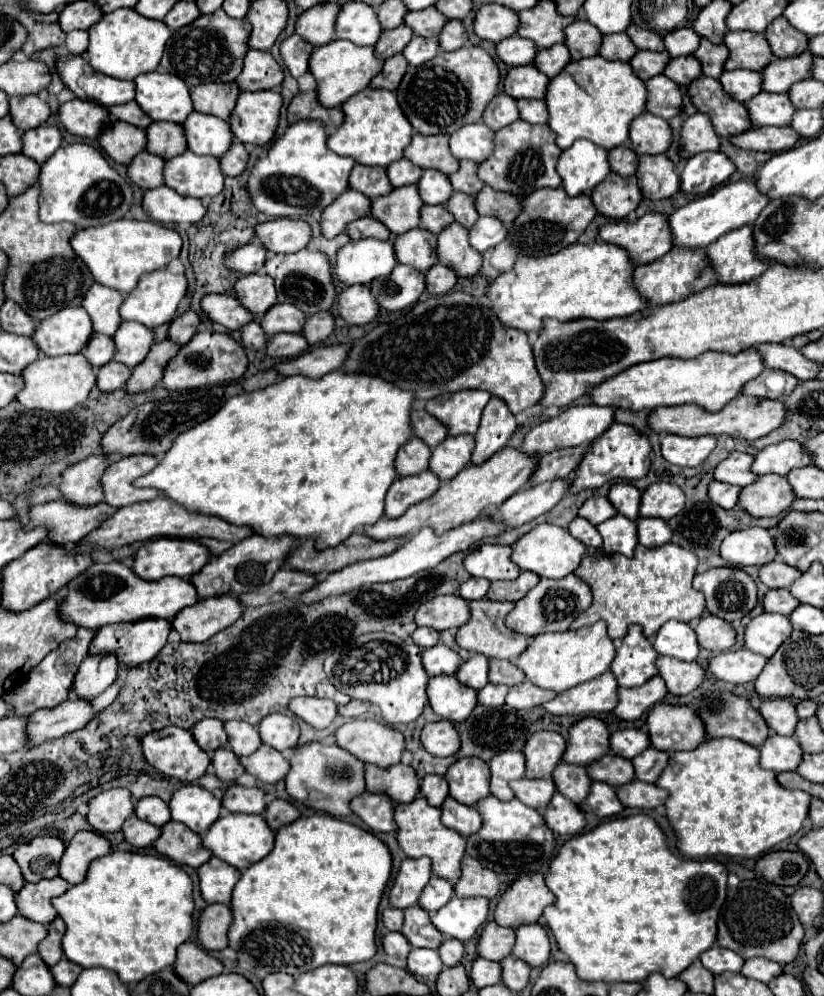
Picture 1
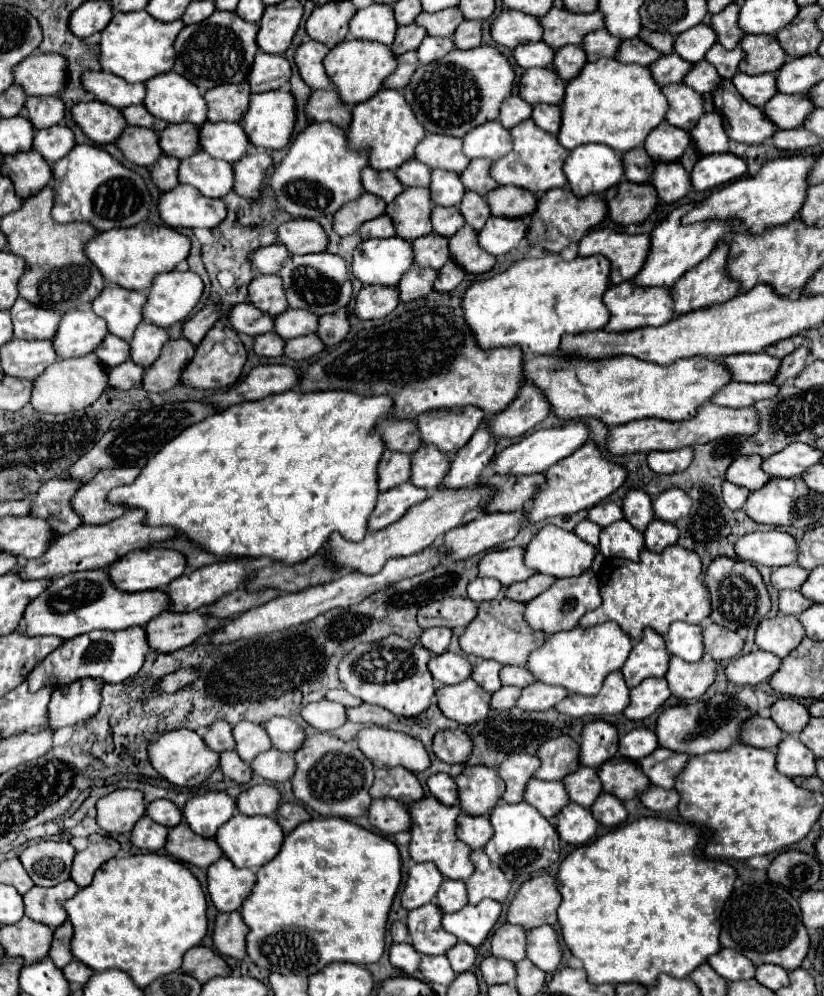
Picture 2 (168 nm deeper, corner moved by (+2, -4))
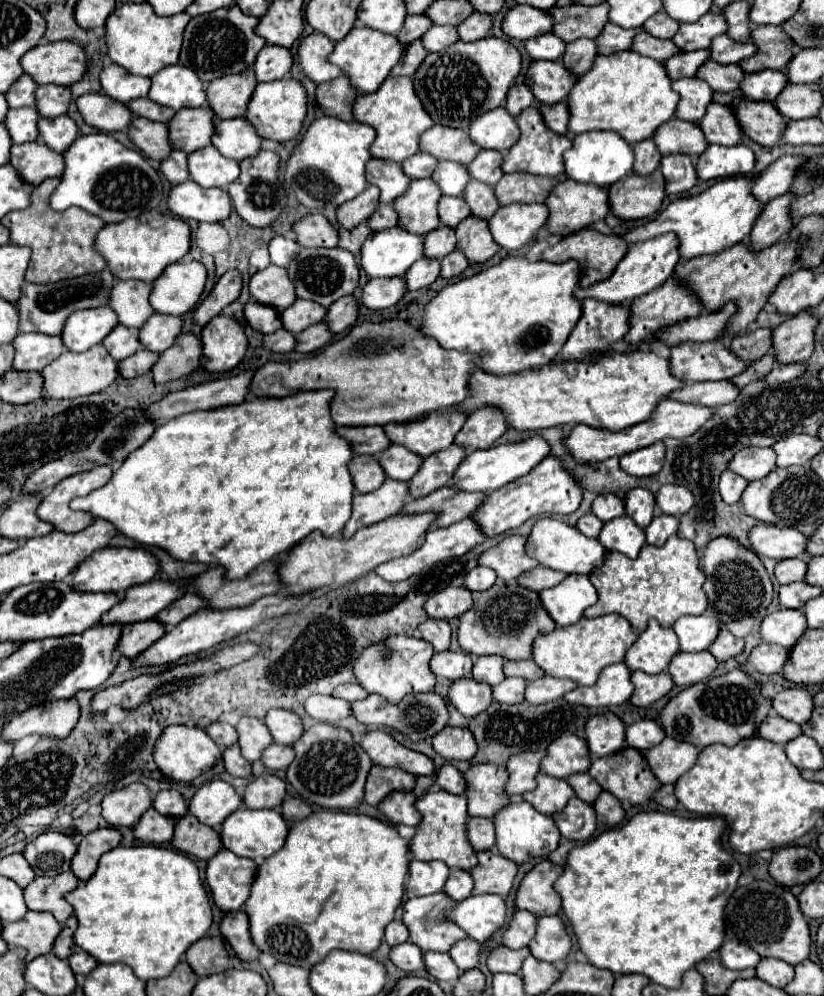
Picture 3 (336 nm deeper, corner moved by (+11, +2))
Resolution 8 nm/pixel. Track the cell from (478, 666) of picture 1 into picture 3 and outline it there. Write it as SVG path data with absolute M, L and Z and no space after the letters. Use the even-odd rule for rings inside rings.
M479 656L473 666L473 678L477 682L485 682L491 686L497 686L505 680L503 674L503 658L501 656Z

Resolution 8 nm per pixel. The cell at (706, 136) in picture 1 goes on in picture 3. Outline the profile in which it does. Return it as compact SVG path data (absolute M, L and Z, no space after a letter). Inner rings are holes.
M711 102L707 108L707 114L699 120L699 126L705 132L705 138L709 144L735 146L743 138L743 130L735 116L735 110L725 104Z

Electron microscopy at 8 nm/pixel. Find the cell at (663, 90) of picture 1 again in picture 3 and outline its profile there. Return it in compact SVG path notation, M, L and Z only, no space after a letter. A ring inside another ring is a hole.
M681 78L673 82L673 90L681 94L677 118L699 122L705 116L705 110L713 96L713 90L709 88L709 84L701 78Z

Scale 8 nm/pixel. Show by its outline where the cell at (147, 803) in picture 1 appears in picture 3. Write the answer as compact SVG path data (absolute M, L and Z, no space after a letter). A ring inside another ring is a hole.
M163 790L155 796L153 808L165 816L181 818L187 814L187 800L177 790Z

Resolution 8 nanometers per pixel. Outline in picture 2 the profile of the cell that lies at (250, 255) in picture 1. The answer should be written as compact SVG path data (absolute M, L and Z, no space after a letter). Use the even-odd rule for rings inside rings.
M270 244L260 250L252 250L252 254L248 256L248 262L260 274L276 274L288 256L290 254L288 250L284 250L282 244Z

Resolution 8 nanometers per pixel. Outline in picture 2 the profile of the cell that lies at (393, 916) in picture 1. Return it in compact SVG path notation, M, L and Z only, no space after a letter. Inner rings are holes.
M394 922L390 926L390 936L394 942L408 942L408 928L402 922Z

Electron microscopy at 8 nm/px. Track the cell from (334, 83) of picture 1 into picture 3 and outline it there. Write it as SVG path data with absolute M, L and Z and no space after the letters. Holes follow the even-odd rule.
M355 26L341 42L335 44L333 54L329 56L331 64L337 64L341 70L345 70L345 74L351 78L351 84L361 90L361 92L375 92L385 78L389 78L391 68L395 68L395 64L401 60L403 56L403 44L399 44L399 40L391 34L367 28L367 26Z

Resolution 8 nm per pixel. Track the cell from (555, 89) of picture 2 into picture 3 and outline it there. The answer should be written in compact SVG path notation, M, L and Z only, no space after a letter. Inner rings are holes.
M545 60L529 66L525 82L541 104L555 104L567 100L567 92L571 92L575 80L577 76L569 72L561 60Z

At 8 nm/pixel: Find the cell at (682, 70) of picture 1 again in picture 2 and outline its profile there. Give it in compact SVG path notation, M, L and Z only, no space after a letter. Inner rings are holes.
M700 60L694 64L692 72L688 72L684 76L684 84L692 86L692 90L696 90L698 94L706 94L716 90L716 86L722 82L722 78L718 76L716 68L712 64L708 64L706 60Z

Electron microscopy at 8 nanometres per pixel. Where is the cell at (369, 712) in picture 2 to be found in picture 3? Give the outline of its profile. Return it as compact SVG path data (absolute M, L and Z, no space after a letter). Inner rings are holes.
M419 692L419 694L411 694L411 696L405 696L399 704L391 704L387 700L383 700L383 696L379 694L371 694L369 698L365 700L359 700L359 702L353 702L351 704L353 708L353 716L367 724L367 726L387 726L387 728L393 728L401 734L407 734L409 740L427 740L431 742L431 738L435 734L439 734L445 726L447 726L447 720L449 720L449 710L447 710L447 702L435 694L435 692Z

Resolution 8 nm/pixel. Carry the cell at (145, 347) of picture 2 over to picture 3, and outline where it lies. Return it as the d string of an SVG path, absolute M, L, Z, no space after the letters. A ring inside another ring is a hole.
M153 314L139 330L139 340L147 350L161 354L175 342L175 338L181 334L181 328L183 328L183 316Z

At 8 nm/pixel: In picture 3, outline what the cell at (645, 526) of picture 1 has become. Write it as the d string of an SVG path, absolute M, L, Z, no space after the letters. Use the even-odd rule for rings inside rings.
M659 514L659 516L655 516L655 518L653 518L653 522L645 528L647 544L663 546L663 544L667 542L667 538L669 538L669 536L677 534L677 530L679 530L679 518Z

